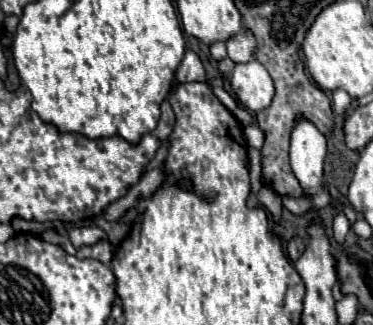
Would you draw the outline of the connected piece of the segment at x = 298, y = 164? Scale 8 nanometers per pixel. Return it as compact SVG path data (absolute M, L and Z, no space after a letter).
M299 120L291 134L291 170L305 188L305 196L313 206L329 206L329 192L323 184L323 160L327 152L325 136L307 120Z

